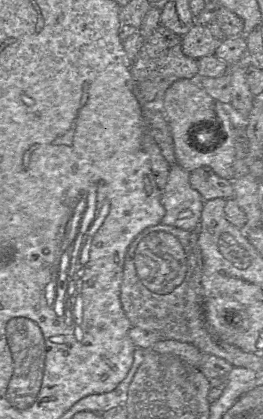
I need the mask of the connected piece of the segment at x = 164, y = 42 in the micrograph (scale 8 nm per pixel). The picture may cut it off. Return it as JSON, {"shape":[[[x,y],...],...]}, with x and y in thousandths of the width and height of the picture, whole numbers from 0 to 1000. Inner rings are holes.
{"shape":[[[601,62],[567,91],[559,91],[502,148],[498,174],[517,196],[536,229],[567,246],[612,246],[635,212],[688,189],[753,191],[753,146],[711,136],[692,122],[692,88],[627,67]]]}

